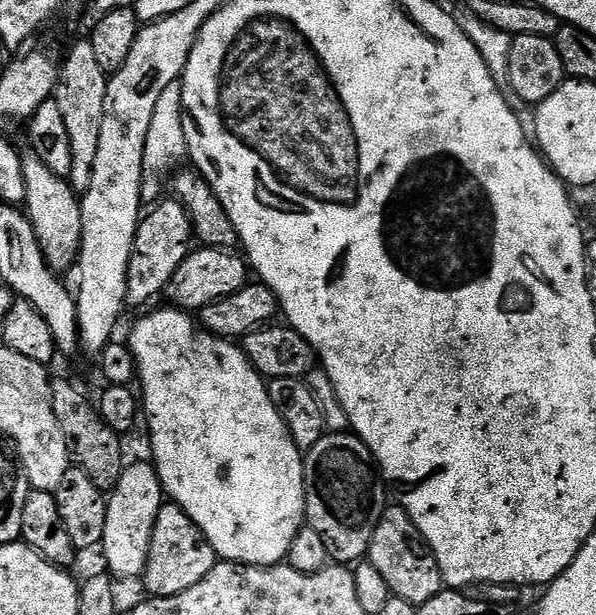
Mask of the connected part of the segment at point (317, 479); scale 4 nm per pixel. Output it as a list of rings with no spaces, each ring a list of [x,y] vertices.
[[[350,431],[327,432],[319,439],[317,446],[310,448],[304,455],[303,481],[307,503],[306,523],[317,530],[317,534],[321,534],[321,542],[325,542],[328,557],[339,566],[351,566],[362,561],[371,545],[373,530],[377,530],[377,522],[389,504],[385,481],[365,442]]]

